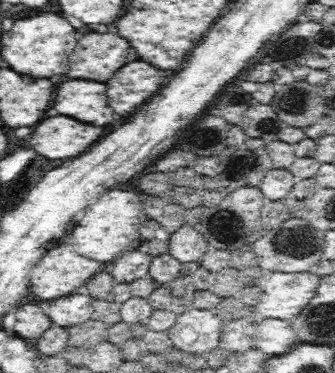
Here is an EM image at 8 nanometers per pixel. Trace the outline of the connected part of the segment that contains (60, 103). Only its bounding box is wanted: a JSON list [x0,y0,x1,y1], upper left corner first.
[54,81,112,125]

